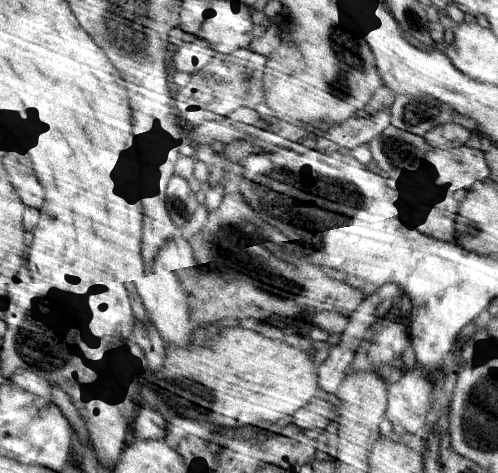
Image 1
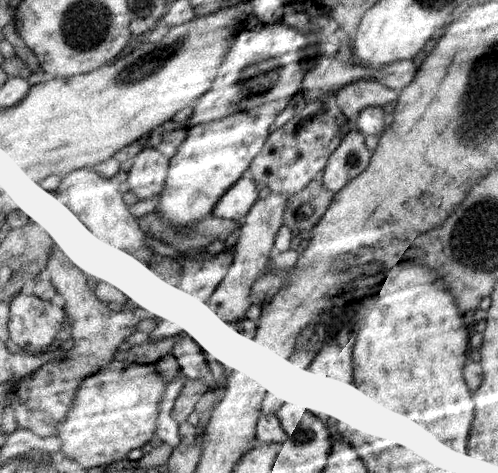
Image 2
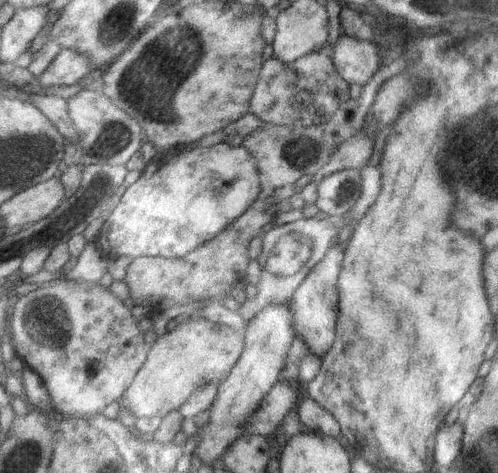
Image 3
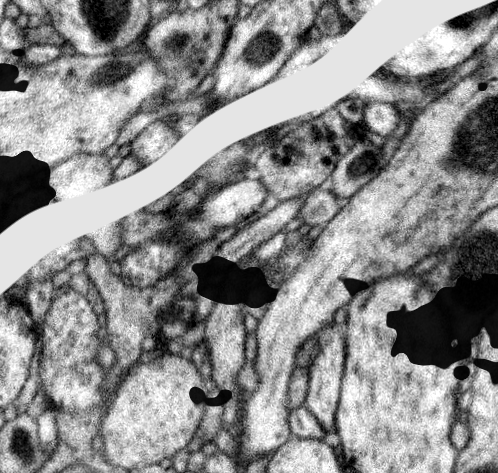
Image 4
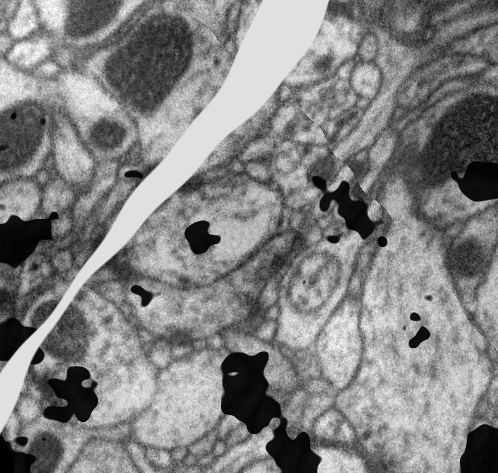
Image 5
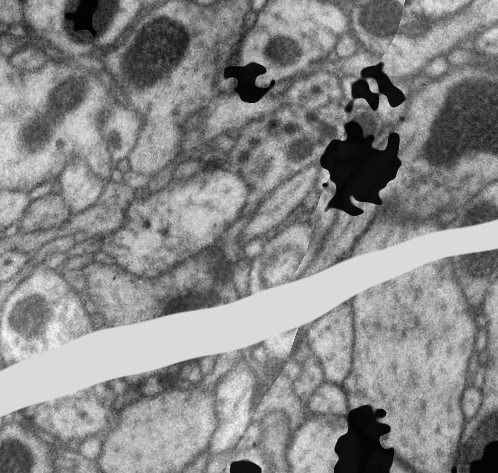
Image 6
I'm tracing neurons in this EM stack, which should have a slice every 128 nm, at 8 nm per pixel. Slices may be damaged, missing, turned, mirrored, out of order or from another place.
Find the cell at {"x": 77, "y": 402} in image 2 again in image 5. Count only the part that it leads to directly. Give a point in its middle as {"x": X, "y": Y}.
{"x": 197, "y": 392}

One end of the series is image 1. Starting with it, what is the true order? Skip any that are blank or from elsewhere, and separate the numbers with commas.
1, 3, 5, 6, 4, 2

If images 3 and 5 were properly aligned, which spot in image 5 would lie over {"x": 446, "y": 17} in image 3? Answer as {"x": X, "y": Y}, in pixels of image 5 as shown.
{"x": 447, "y": 19}

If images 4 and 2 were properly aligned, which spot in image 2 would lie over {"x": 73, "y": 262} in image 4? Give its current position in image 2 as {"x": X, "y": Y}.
{"x": 44, "y": 270}

